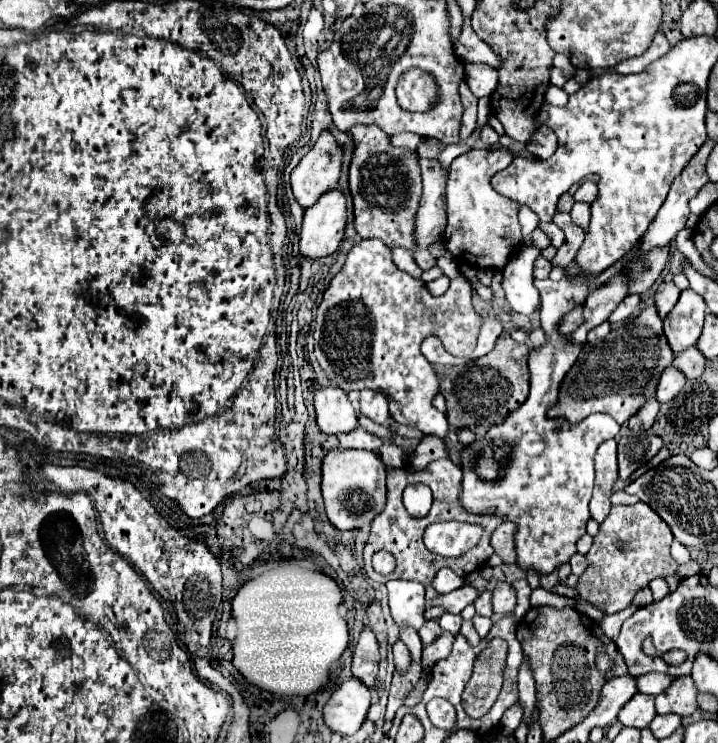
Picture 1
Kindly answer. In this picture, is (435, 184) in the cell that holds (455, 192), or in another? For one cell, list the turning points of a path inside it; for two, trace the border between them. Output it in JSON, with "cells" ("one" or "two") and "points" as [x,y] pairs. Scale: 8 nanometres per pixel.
{"cells":"two","points":[[442,243],[445,226],[447,226],[445,190],[446,183],[448,182],[448,170]]}

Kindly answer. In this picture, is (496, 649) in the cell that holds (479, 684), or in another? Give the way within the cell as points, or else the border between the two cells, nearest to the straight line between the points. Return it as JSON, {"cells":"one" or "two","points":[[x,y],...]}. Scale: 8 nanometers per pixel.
{"cells":"one","points":[[486,666]]}

